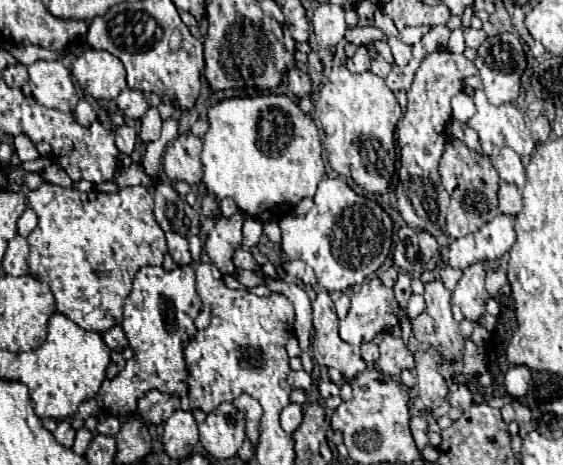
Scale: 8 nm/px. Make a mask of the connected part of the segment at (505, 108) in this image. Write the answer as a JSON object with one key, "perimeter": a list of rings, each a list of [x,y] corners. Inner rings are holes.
{"perimeter":[[[477,89],[471,99],[477,107],[477,113],[467,121],[467,125],[477,131],[483,153],[495,157],[501,151],[501,147],[509,145],[519,155],[523,155],[523,143],[525,143],[523,113],[515,109],[511,103],[505,105],[487,103],[485,93],[481,89]]]}

